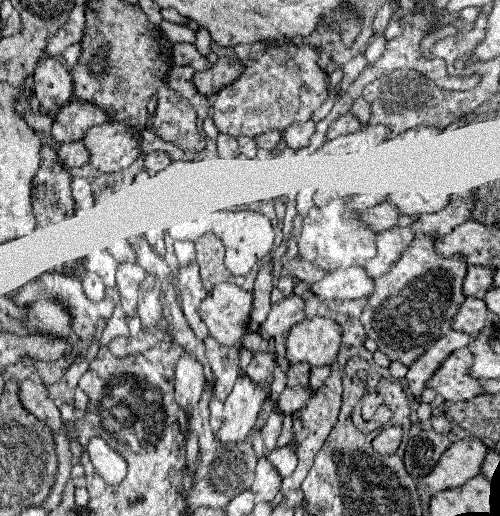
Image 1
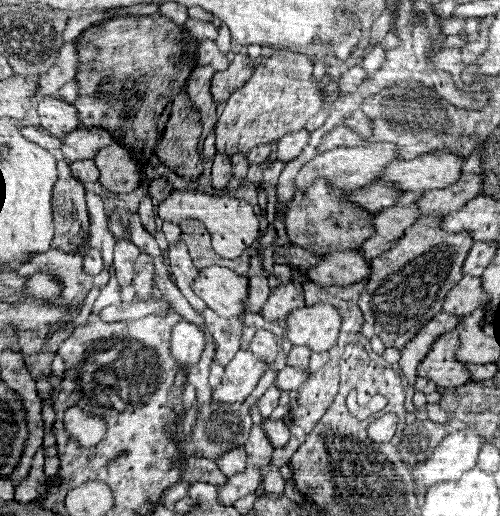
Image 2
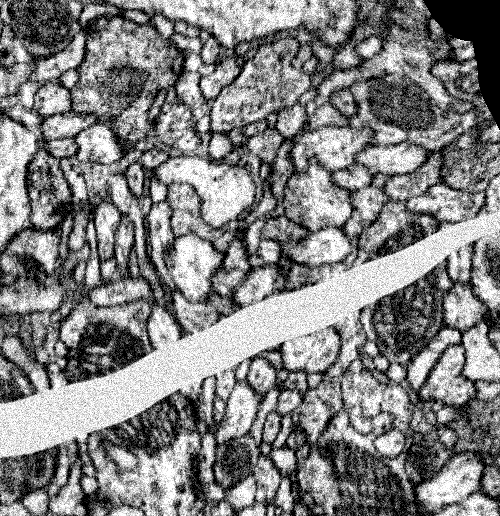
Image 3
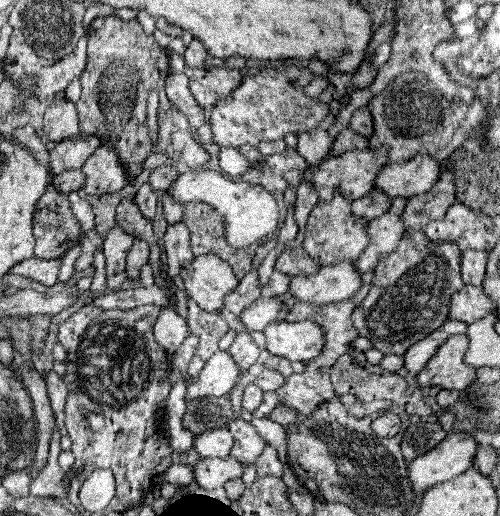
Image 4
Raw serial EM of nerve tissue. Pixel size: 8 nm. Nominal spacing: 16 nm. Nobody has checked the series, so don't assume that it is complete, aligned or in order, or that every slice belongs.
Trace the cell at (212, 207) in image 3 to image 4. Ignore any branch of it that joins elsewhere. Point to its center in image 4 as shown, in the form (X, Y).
(251, 214)

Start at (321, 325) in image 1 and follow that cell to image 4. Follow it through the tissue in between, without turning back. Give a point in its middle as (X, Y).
(295, 344)

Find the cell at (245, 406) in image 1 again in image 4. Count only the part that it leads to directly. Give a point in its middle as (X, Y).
(221, 373)

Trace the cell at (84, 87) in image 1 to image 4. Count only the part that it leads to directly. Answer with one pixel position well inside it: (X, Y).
(121, 67)

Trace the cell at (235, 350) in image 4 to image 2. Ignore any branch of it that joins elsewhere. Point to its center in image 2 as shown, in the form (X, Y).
(264, 346)

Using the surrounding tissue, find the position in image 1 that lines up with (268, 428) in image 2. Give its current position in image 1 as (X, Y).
(274, 461)

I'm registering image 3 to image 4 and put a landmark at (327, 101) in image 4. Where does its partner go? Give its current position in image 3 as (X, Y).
(308, 75)

